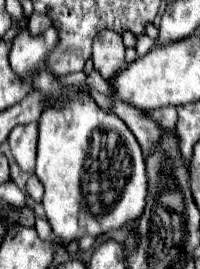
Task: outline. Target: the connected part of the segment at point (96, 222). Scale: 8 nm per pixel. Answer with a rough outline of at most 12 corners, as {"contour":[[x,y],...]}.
{"contour":[[80,94],[38,120],[56,246],[140,218],[146,160]]}

